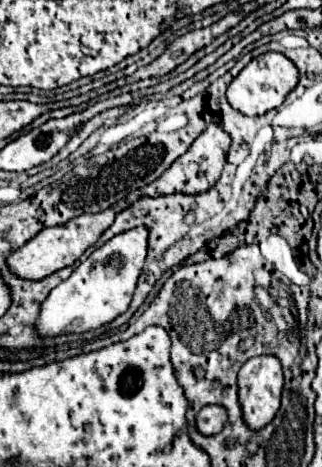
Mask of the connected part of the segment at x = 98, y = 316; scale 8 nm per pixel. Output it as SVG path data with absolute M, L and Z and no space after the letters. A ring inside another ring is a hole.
M136 227L112 237L102 247L98 247L84 263L78 265L78 269L74 269L74 273L66 281L54 287L42 301L40 313L34 321L36 335L56 337L64 333L94 331L122 315L130 305L136 281L142 273L146 261L146 245L148 229Z

